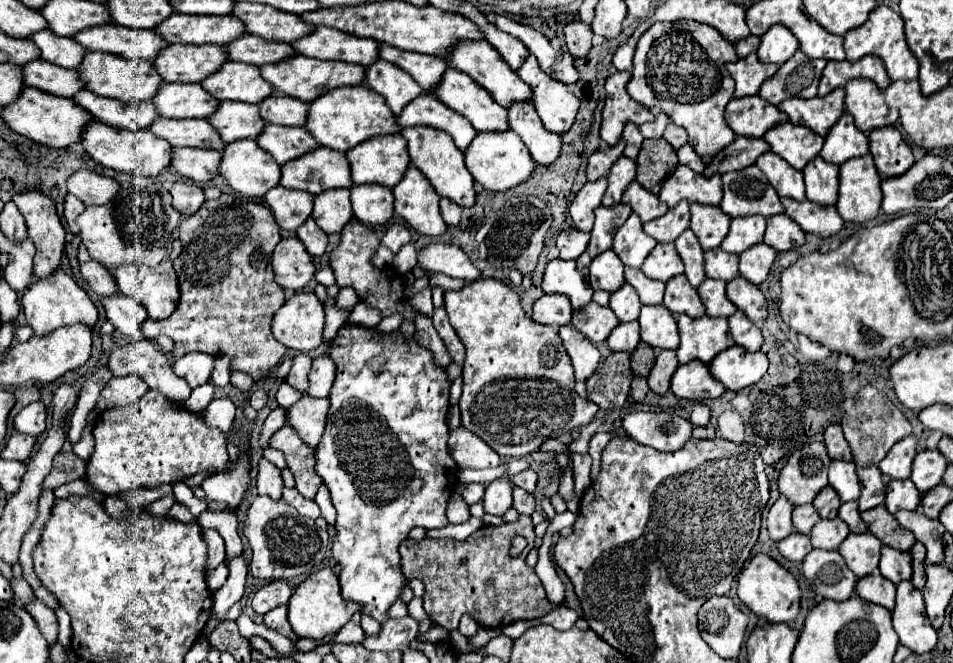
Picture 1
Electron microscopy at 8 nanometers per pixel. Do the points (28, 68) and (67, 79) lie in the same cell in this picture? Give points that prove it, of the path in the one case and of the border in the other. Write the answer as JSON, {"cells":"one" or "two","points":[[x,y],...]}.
{"cells":"one","points":[[48,70]]}

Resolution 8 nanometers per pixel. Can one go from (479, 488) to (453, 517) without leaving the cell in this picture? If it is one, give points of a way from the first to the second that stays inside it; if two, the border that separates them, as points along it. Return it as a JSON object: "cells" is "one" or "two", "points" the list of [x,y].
{"cells":"two","points":[[457,490],[458,493],[466,501],[466,503],[470,506]]}

